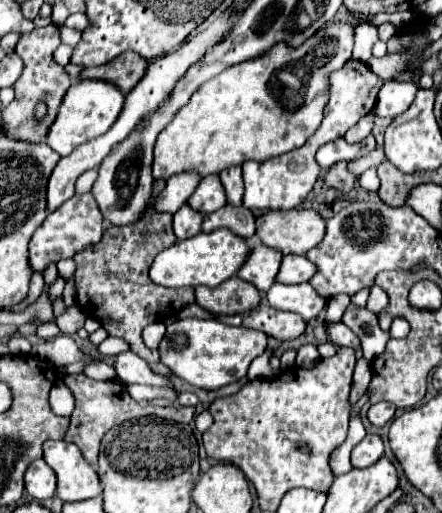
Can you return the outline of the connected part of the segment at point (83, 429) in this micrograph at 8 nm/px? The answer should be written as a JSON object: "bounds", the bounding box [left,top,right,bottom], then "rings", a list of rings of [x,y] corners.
{"bounds":[64,374,196,468],"rings":[[[68,374],[64,378],[66,386],[72,390],[74,398],[76,398],[76,408],[72,412],[72,422],[70,422],[70,428],[66,432],[66,442],[72,442],[72,444],[78,444],[78,448],[82,450],[84,458],[96,468],[98,464],[98,452],[100,452],[100,440],[102,436],[126,422],[126,420],[132,420],[132,418],[138,418],[138,416],[160,416],[164,420],[176,420],[176,422],[192,422],[194,420],[194,414],[196,414],[196,408],[194,406],[168,406],[168,408],[154,408],[154,406],[140,406],[126,390],[126,386],[120,382],[120,380],[104,380],[104,382],[98,382],[98,380],[92,380],[88,378],[86,374]]]}

